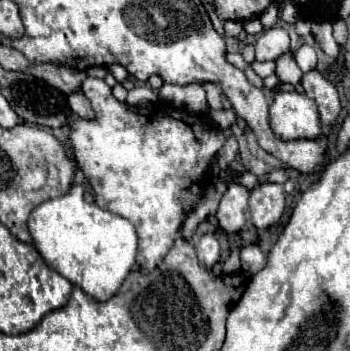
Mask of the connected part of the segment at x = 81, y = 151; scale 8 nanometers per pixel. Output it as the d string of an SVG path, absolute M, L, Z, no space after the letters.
M91 76L83 82L83 94L89 98L97 120L71 120L75 162L89 178L97 206L133 222L139 236L137 264L149 272L169 252L185 218L199 204L205 184L209 184L205 178L209 160L231 136L231 130L217 130L207 120L161 102L141 108L119 104L111 88Z

